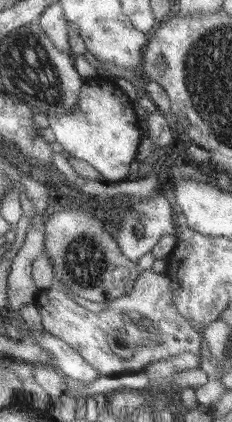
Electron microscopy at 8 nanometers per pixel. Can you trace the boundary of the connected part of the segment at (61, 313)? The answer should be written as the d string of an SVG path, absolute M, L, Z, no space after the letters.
M152 269L139 273L131 292L108 301L105 310L100 312L87 310L54 287L39 290L35 303L39 307L43 329L77 349L81 358L100 376L139 372L150 363L171 356L185 352L199 354L203 346L203 337L179 314L173 302L171 278Z

